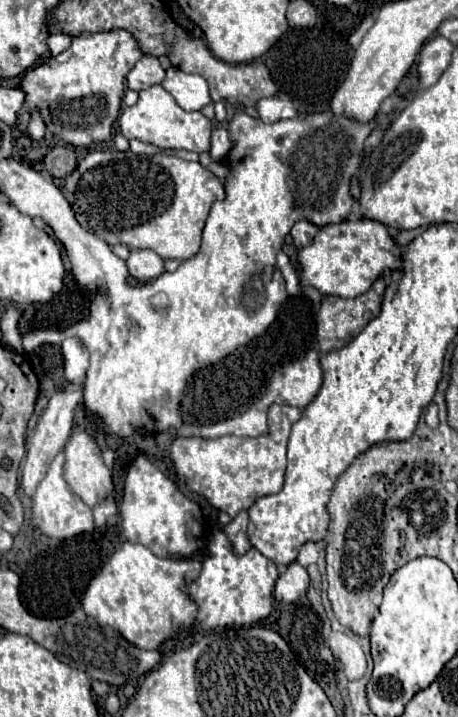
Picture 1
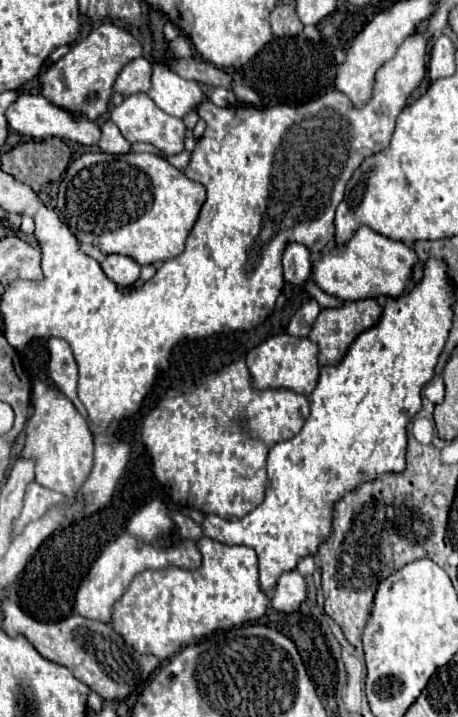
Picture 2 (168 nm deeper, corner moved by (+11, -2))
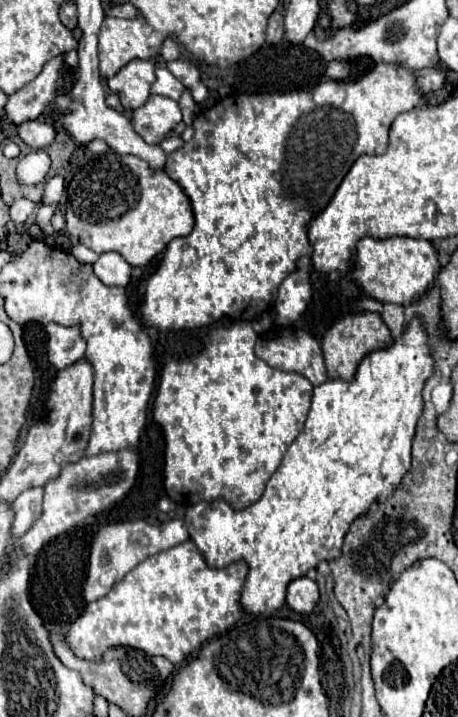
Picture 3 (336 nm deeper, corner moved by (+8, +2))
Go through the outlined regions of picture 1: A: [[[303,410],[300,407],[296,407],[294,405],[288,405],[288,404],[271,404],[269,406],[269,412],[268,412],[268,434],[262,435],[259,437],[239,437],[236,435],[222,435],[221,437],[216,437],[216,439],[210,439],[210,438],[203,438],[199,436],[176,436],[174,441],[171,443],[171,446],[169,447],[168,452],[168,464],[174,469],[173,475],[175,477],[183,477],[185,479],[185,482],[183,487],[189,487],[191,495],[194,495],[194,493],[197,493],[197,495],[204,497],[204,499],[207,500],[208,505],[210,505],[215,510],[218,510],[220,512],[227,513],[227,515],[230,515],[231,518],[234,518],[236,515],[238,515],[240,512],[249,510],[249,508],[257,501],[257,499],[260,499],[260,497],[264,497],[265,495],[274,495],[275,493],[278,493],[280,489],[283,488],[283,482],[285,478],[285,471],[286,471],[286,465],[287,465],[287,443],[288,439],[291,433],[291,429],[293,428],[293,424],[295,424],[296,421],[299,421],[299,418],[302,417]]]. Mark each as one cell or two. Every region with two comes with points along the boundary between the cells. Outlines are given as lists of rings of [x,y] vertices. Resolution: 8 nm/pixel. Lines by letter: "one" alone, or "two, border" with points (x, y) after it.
A: one

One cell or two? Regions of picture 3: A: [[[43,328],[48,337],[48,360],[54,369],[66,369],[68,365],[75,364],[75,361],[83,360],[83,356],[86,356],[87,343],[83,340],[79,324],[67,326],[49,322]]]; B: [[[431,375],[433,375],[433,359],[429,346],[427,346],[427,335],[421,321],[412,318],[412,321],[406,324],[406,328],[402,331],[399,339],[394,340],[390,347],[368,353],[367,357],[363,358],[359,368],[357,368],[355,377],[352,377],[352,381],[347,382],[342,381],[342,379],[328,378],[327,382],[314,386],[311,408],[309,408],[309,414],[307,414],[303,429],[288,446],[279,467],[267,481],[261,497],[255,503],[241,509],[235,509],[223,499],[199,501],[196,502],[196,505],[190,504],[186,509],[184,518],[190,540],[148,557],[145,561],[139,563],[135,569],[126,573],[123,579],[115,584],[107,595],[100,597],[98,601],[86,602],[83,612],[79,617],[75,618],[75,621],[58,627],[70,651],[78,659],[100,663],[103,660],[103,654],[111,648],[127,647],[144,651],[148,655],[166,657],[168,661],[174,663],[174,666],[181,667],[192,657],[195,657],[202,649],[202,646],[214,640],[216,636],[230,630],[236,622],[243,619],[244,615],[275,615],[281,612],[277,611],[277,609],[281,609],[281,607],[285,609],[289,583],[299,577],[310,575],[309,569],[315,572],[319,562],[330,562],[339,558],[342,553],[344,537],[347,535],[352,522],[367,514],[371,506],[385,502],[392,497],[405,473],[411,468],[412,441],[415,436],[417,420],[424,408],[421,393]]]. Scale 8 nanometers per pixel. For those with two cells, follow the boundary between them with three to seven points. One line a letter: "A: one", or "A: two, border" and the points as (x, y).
A: one
B: two, border (191, 540), (208, 566), (220, 568), (236, 560), (246, 565), (238, 601), (243, 615)

